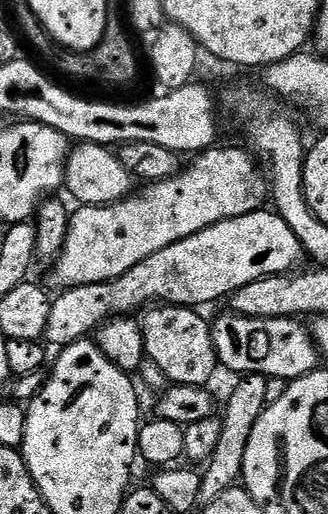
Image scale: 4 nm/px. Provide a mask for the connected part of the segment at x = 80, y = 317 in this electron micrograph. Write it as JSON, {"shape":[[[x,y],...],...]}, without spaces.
{"shape":[[[261,208],[246,216],[207,226],[186,240],[162,248],[111,282],[60,290],[58,296],[52,298],[50,320],[44,333],[47,345],[63,348],[87,339],[109,318],[135,313],[136,308],[148,302],[202,308],[204,304],[227,299],[254,280],[291,273],[304,256],[301,242],[280,214],[267,210]]]}

